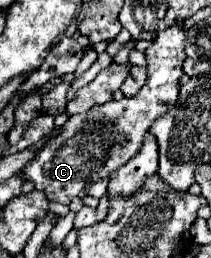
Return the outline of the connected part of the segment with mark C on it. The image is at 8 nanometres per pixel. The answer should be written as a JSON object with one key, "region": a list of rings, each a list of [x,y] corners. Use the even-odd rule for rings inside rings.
{"region":[[[178,22],[160,32],[150,48],[146,48],[146,62],[148,62],[148,80],[140,88],[140,92],[132,98],[110,100],[92,108],[86,114],[78,114],[68,118],[62,126],[60,134],[52,138],[50,146],[56,150],[48,150],[48,142],[30,158],[30,164],[22,168],[26,180],[34,180],[36,188],[46,194],[50,202],[70,204],[72,198],[80,194],[80,190],[88,182],[98,182],[128,160],[132,160],[140,148],[150,124],[158,120],[158,116],[170,112],[178,100],[180,92],[180,78],[184,76],[182,64],[186,60],[186,40],[188,30]]]}

